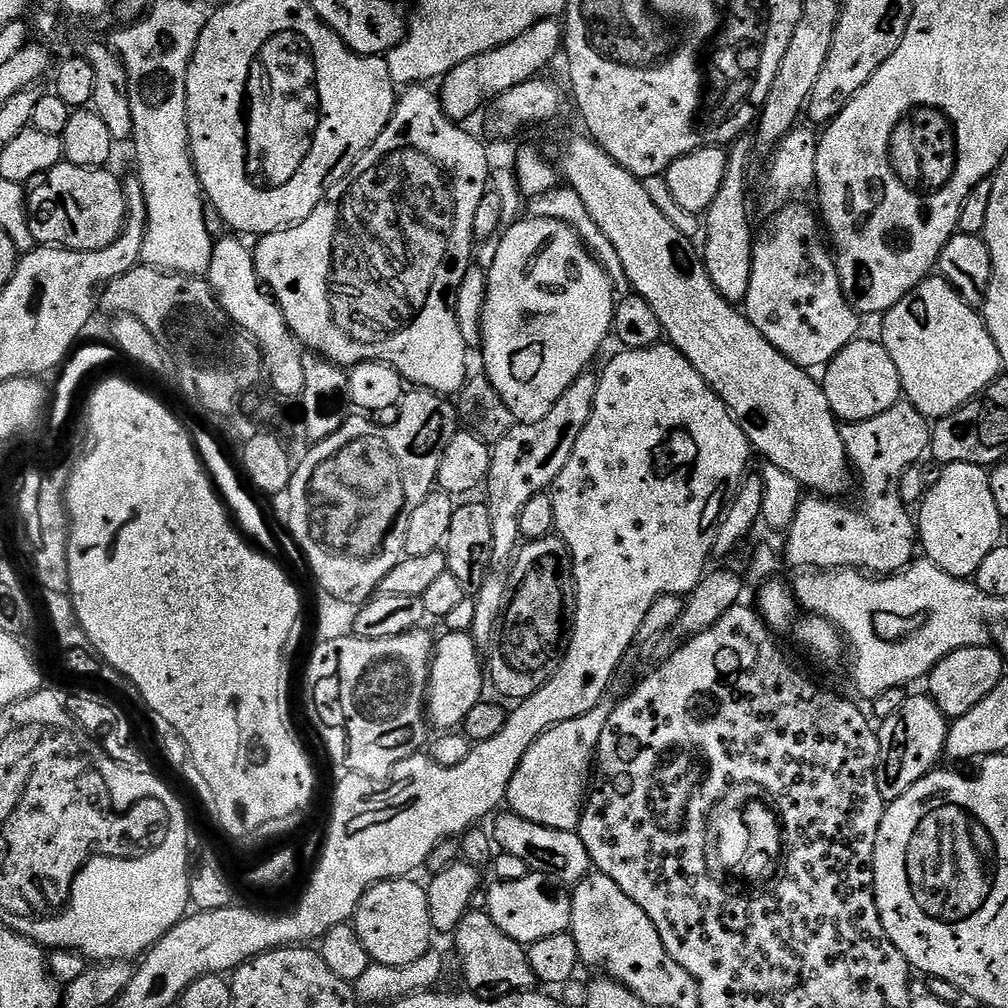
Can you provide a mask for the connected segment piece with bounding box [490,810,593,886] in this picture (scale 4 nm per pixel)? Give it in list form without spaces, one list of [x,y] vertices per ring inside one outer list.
[[[511,810],[501,811],[495,820],[496,825],[490,828],[495,847],[499,851],[501,848],[506,855],[513,856],[516,859],[513,861],[535,866],[545,877],[560,876],[562,883],[568,884],[567,886],[575,886],[583,876],[588,875],[593,867],[586,846],[576,832],[538,826],[538,822],[530,822]]]

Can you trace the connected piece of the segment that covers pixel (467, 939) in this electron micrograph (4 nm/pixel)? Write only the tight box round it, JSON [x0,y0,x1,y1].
[454,910,538,998]

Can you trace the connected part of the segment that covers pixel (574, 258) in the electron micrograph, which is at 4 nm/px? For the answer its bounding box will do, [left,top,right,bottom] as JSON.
[480,215,618,424]

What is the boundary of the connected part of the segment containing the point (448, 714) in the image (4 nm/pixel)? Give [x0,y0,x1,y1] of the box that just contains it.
[426,632,486,732]

